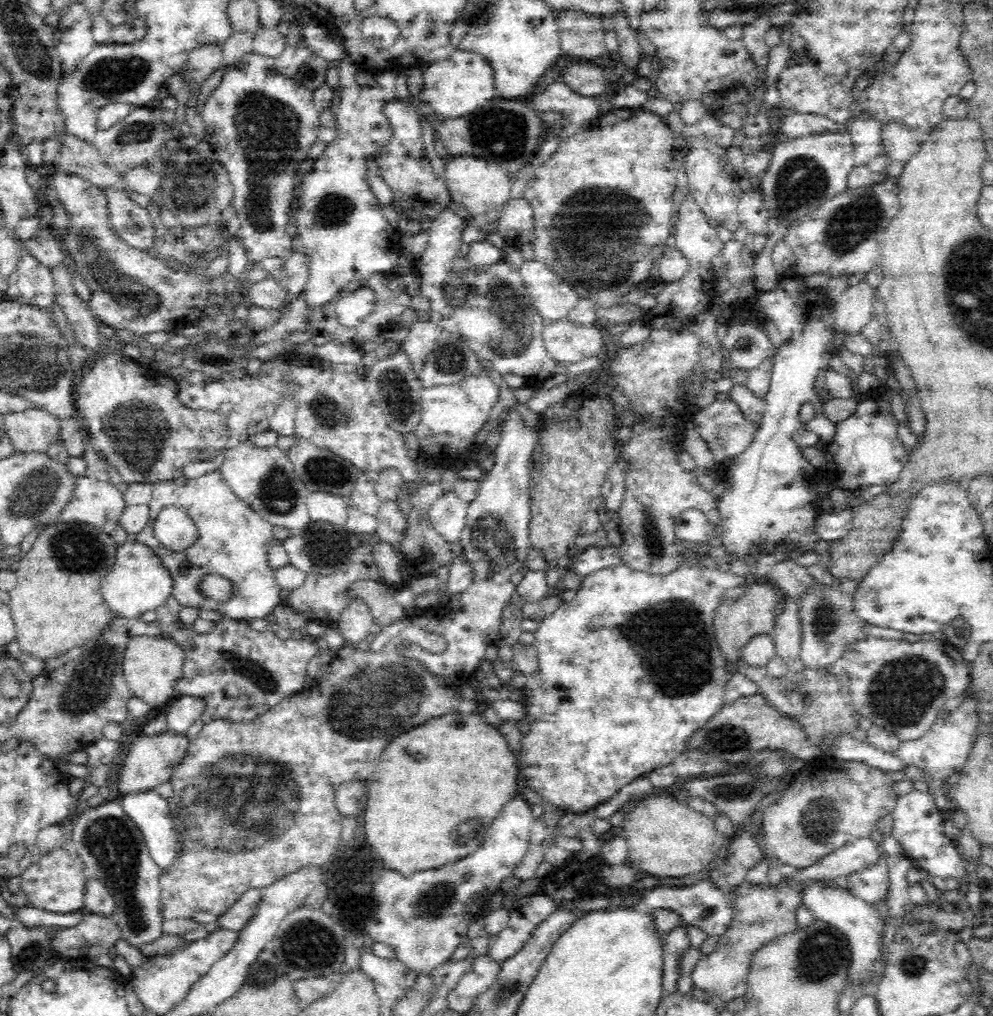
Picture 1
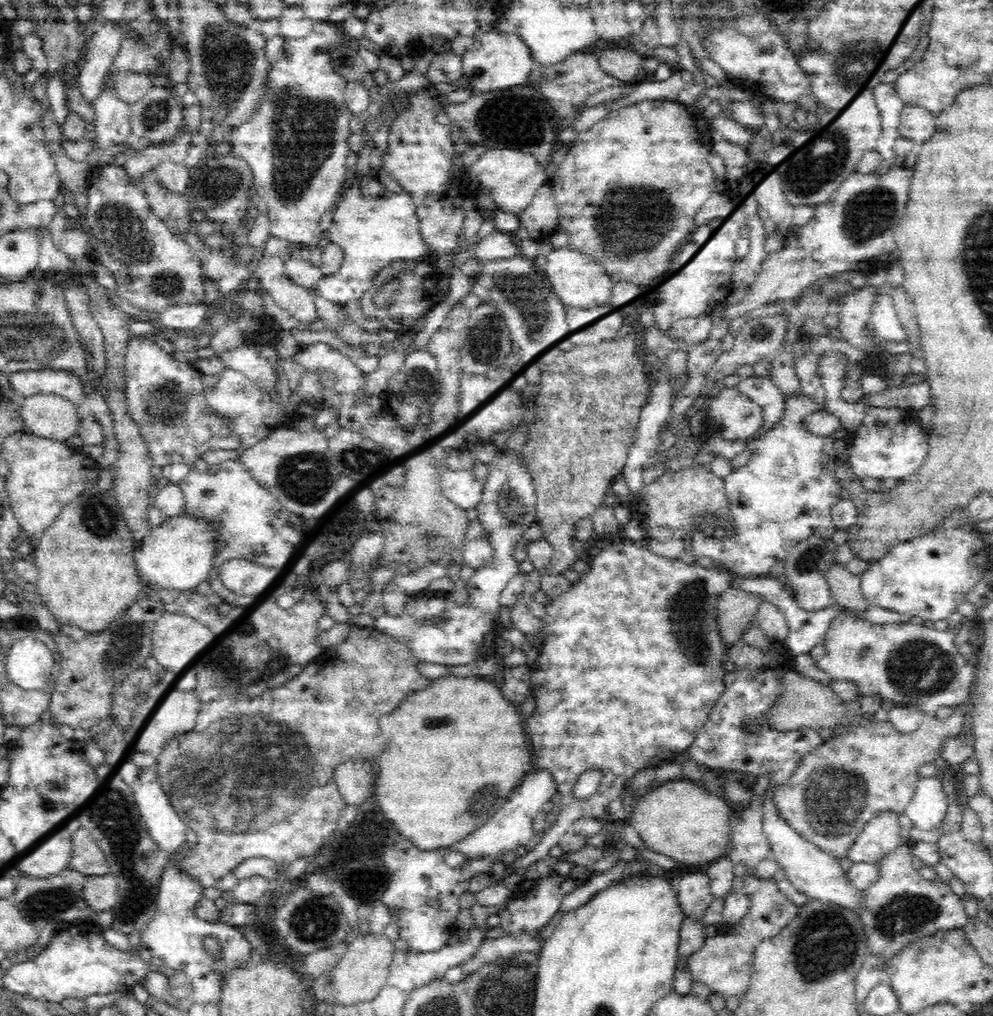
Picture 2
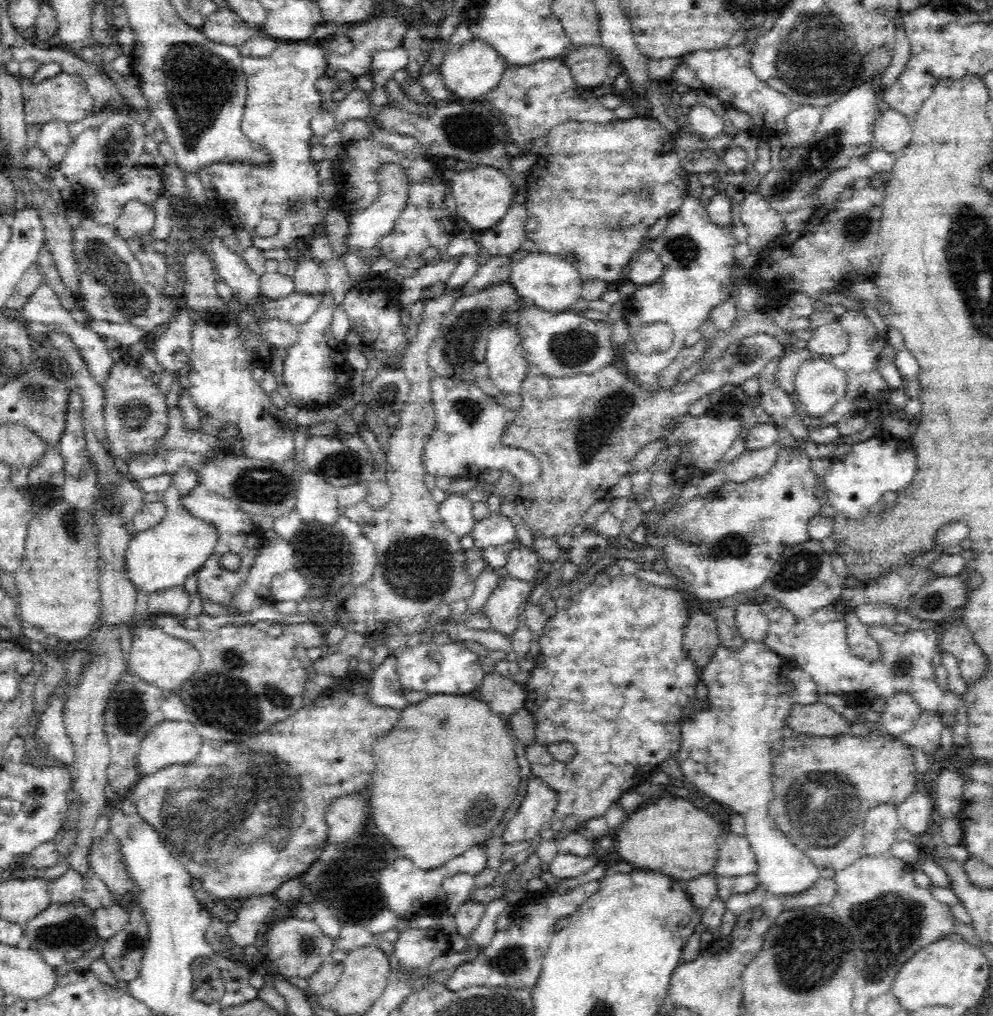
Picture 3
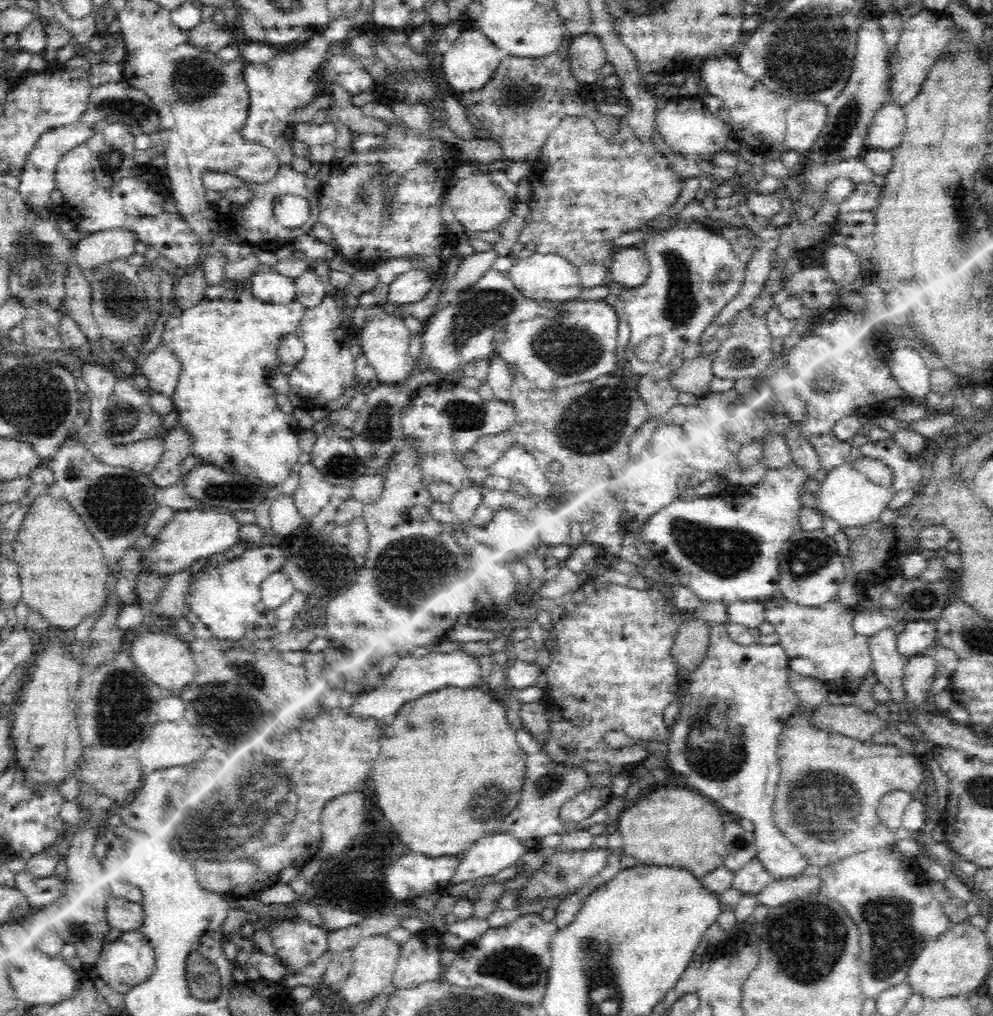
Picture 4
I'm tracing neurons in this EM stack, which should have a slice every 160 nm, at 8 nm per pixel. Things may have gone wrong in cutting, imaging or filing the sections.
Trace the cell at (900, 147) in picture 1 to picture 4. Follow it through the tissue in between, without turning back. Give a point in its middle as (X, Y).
(886, 132)

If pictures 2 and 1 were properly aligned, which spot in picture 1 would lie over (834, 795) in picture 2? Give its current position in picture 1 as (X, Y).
(822, 807)

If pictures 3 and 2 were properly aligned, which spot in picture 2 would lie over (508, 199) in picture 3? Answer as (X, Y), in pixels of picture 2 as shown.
(538, 187)

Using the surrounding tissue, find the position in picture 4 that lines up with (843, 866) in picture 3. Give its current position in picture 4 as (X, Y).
(846, 864)

